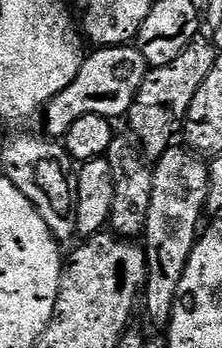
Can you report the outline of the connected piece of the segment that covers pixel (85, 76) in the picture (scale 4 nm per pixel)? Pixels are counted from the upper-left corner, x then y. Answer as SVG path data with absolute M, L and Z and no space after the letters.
M137 45L104 46L93 52L95 54L87 53L83 57L76 80L44 107L47 130L45 133L51 139L65 139L68 128L72 128L72 124L76 124L80 116L104 116L118 120L121 114L122 117L129 115L132 104L144 84L148 67Z

